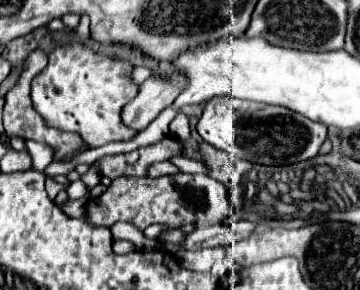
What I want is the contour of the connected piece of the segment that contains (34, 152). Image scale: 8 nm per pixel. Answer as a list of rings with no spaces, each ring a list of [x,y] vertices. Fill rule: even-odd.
[[[25,141],[25,149],[31,155],[31,163],[33,163],[35,171],[43,171],[53,161],[53,149],[49,145]]]

